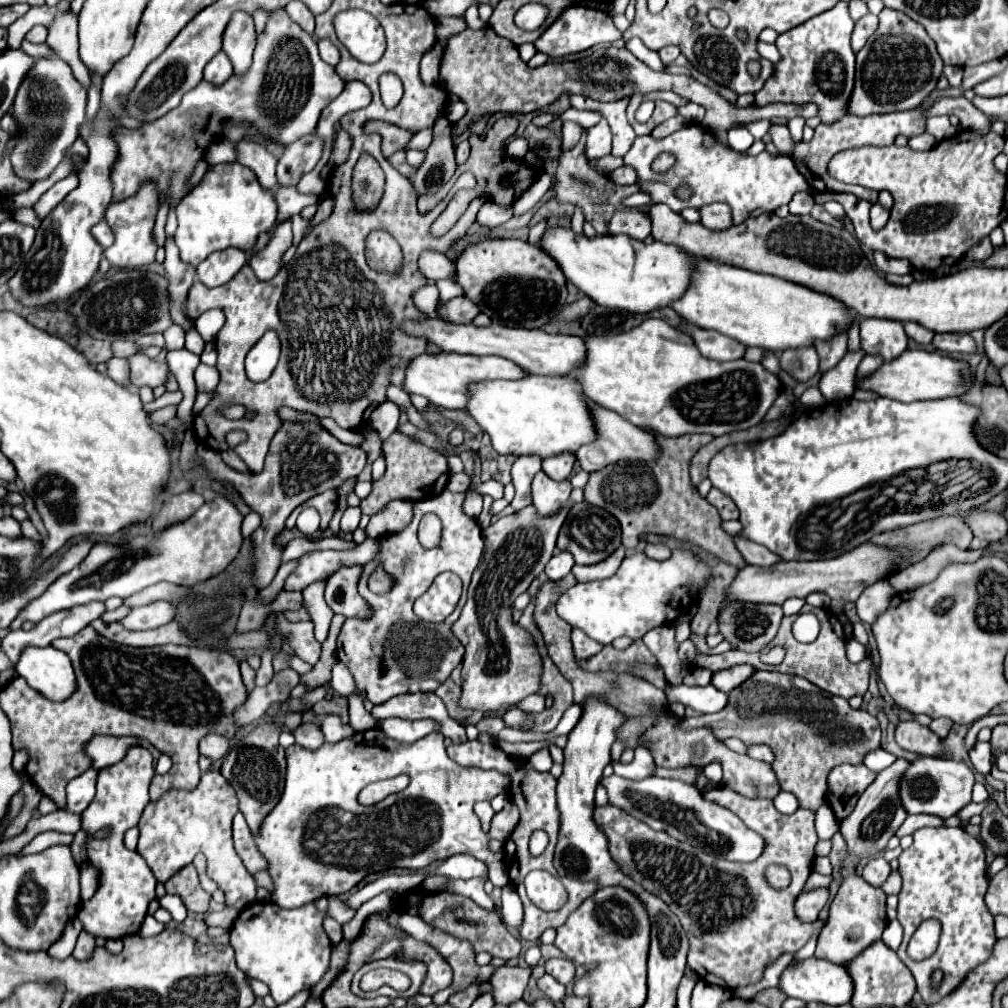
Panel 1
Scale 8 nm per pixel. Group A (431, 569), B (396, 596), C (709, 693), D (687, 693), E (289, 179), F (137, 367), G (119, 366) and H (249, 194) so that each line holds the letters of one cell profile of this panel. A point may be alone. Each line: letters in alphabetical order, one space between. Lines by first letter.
A B
C D
E
F
G
H

